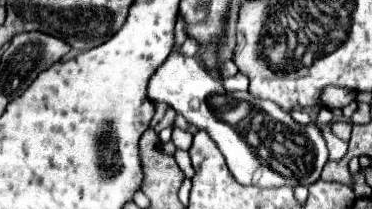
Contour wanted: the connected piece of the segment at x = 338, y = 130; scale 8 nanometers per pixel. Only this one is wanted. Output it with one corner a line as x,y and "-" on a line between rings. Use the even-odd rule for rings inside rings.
338,120
332,124
331,130
334,135
348,142
351,137
352,124
349,121

